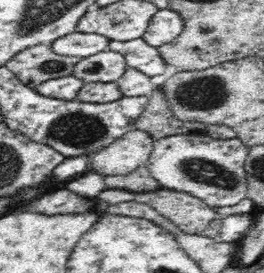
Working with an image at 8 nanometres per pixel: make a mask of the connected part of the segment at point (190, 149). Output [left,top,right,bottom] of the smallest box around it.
[146,130,248,208]

